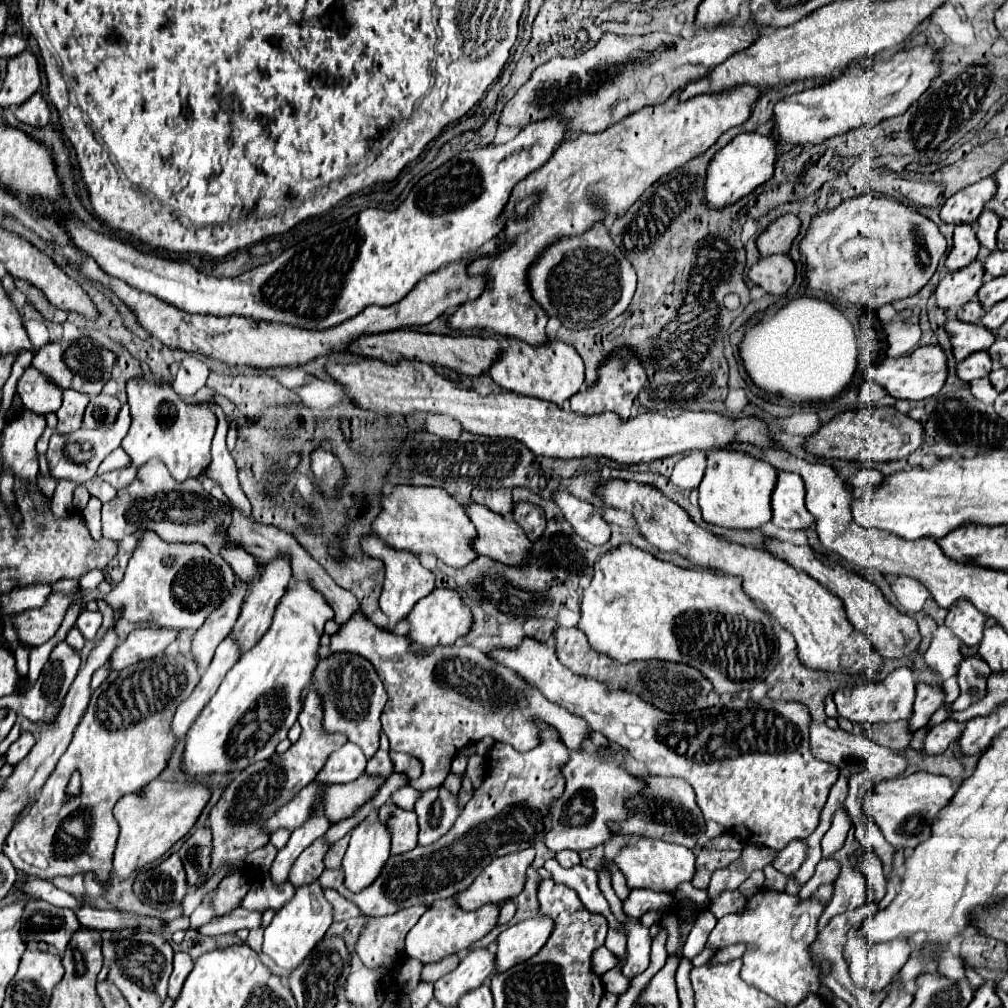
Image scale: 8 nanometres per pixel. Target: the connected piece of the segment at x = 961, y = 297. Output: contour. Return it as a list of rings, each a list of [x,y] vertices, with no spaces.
[[[975,259],[971,265],[957,269],[957,271],[947,271],[947,275],[939,281],[939,287],[935,289],[937,295],[937,305],[939,307],[961,307],[967,301],[971,301],[979,287],[983,285],[983,261]]]

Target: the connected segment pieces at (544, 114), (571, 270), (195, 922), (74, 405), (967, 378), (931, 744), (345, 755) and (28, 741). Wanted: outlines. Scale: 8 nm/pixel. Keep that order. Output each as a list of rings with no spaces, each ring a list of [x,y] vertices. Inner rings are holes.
[[[735,23],[723,25],[715,31],[695,31],[689,39],[665,31],[641,37],[605,33],[595,47],[575,57],[555,57],[539,65],[531,79],[507,101],[499,125],[525,127],[563,111],[563,115],[569,115],[567,137],[573,133],[601,133],[641,107],[667,101],[673,91],[707,75],[707,71],[723,63],[735,51],[749,47],[755,35],[757,29],[753,23],[743,27]]]
[[[595,223],[581,237],[559,239],[535,261],[529,287],[549,317],[559,317],[567,329],[599,327],[621,315],[635,293],[637,275],[621,249],[611,241],[603,223]]]
[[[205,899],[205,903],[201,903],[193,913],[191,913],[191,927],[201,927],[201,925],[205,925],[207,921],[211,921],[213,919],[213,911],[211,911],[211,907],[209,907],[209,903],[207,903],[207,899]]]
[[[67,389],[63,393],[63,405],[57,411],[59,423],[57,423],[57,433],[71,433],[75,429],[81,427],[81,419],[83,419],[83,411],[89,403],[89,397],[75,391],[75,389]]]
[[[977,351],[977,353],[971,353],[969,357],[965,357],[961,363],[957,363],[957,375],[965,383],[971,383],[973,379],[987,377],[991,373],[991,365],[993,365],[993,361],[991,361],[989,353]]]
[[[945,719],[943,723],[935,725],[927,737],[925,737],[925,745],[923,745],[923,753],[927,755],[935,755],[947,749],[949,743],[953,743],[955,739],[959,739],[963,729],[963,723],[955,721],[955,719]]]
[[[345,743],[339,751],[329,755],[317,779],[323,783],[347,783],[357,779],[365,771],[365,763],[367,757],[363,755],[363,751],[353,743]]]
[[[23,731],[19,735],[19,739],[15,743],[11,743],[11,747],[7,751],[7,763],[17,765],[27,755],[27,751],[33,747],[33,743],[35,743],[35,735],[31,731]]]

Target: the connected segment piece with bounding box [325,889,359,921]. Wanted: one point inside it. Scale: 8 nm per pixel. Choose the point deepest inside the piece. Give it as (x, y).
(342, 908)

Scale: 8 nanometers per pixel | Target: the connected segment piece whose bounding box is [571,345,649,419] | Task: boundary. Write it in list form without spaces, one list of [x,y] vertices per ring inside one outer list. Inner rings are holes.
[[[623,345],[619,349],[613,349],[609,353],[609,357],[599,363],[599,367],[597,367],[597,381],[587,391],[575,393],[571,397],[571,409],[575,413],[583,413],[583,415],[615,411],[623,419],[629,419],[633,401],[637,399],[639,391],[645,389],[645,387],[649,387],[649,377],[647,377],[647,371],[645,371],[639,355],[631,347]]]

